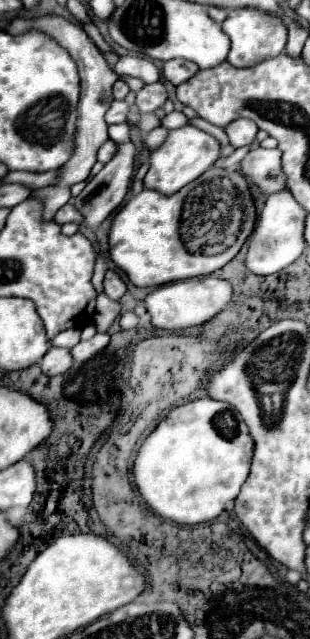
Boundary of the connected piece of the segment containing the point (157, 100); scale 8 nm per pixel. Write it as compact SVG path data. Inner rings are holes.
M152 83L152 85L144 85L138 93L136 93L136 105L140 113L150 113L156 111L164 105L164 101L168 99L166 87L164 83Z

